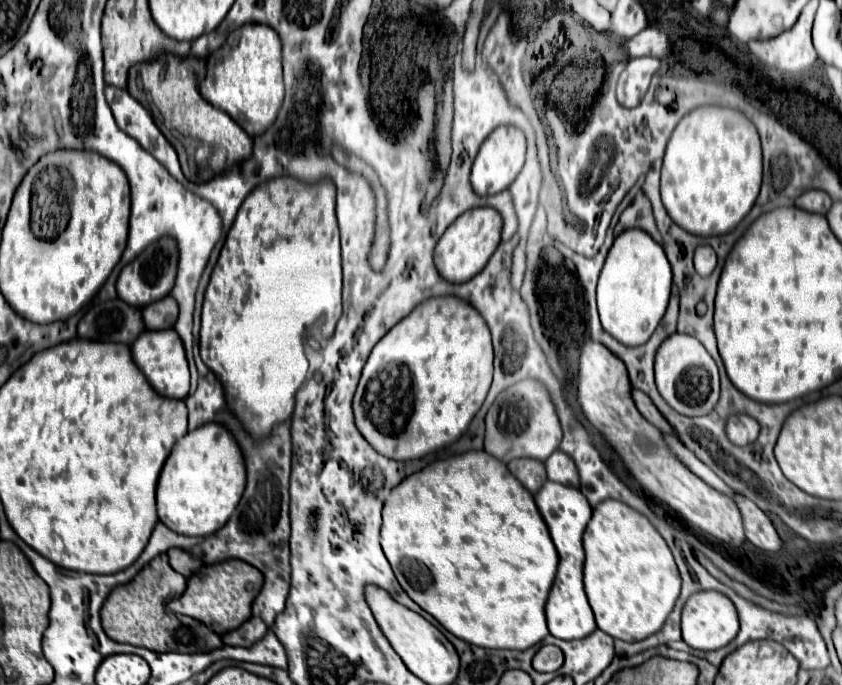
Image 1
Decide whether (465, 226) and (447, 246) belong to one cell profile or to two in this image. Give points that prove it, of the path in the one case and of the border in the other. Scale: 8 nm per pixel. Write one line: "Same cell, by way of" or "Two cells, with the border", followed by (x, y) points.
Same cell, by way of (447, 244)

